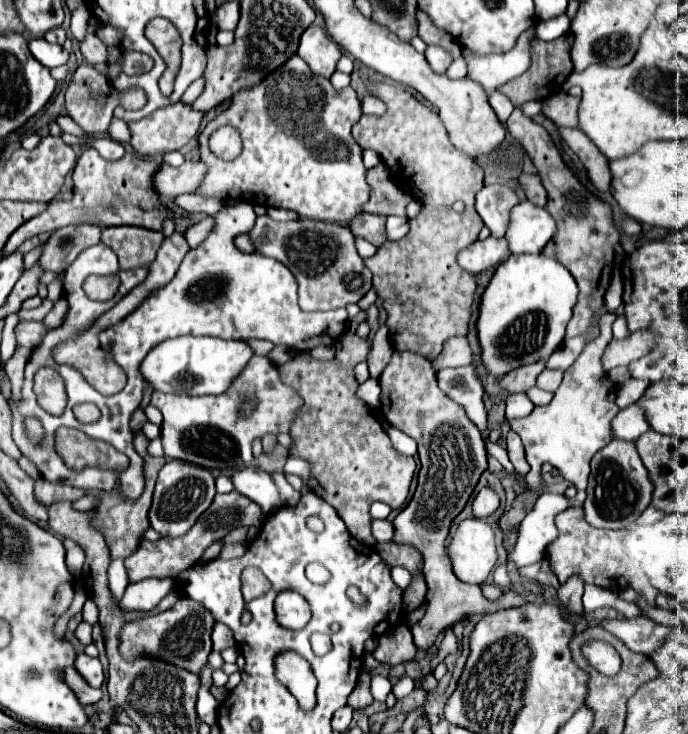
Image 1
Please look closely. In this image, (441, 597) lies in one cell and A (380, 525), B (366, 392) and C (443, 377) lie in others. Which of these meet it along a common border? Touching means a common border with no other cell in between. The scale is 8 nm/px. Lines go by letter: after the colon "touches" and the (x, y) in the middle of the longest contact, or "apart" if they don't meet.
A: touches (394, 530)
B: touches (380, 393)
C: touches (462, 409)

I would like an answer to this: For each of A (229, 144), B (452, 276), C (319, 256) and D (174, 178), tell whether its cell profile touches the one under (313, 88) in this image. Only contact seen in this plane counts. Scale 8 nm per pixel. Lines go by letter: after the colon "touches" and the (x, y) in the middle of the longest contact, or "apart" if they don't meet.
A: touches (221, 157)
B: touches (369, 190)
C: touches (323, 221)
D: touches (203, 175)

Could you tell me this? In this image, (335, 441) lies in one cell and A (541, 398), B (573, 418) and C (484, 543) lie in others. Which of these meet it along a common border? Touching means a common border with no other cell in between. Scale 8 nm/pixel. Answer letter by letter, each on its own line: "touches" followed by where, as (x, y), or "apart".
A: apart
B: apart
C: apart

